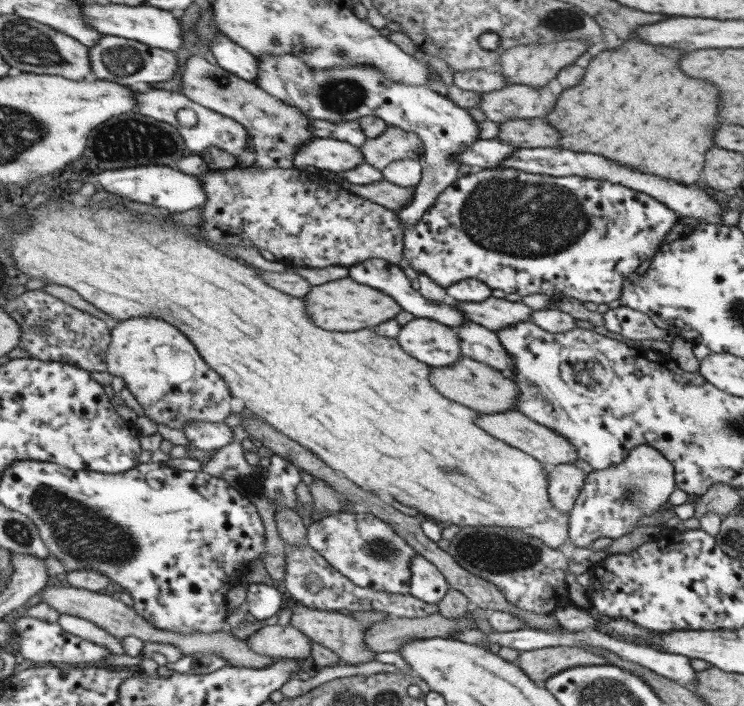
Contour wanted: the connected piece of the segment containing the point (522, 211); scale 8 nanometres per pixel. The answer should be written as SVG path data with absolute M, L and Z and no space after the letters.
M475 169L473 172L469 173L465 176L458 177L449 187L446 187L439 195L438 198L434 201L434 204L430 205L429 210L425 210L425 213L422 215L422 218L419 220L419 223L411 227L406 227L403 229L403 262L404 264L409 264L412 268L416 269L416 272L419 274L425 274L429 276L434 282L438 283L442 288L446 288L452 286L455 282L460 282L460 280L464 279L476 279L482 281L484 284L488 285L491 289L503 290L506 294L519 294L520 296L528 296L529 294L545 294L549 296L552 300L560 296L569 296L570 298L576 298L576 300L581 300L584 302L595 302L596 304L610 304L610 302L614 302L614 300L618 300L620 298L621 292L623 291L623 284L625 282L625 278L634 273L636 268L644 262L644 260L648 260L648 258L654 258L655 254L660 250L661 244L660 242L664 242L664 238L666 238L666 234L670 232L671 228L674 228L676 224L679 222L679 217L677 214L670 210L665 204L658 202L655 198L652 198L649 194L645 192L637 192L634 189L628 188L623 184L616 184L610 181L600 180L600 179L590 179L580 176L562 176L562 177L554 177L548 175L536 175L528 172L518 171L516 169Z

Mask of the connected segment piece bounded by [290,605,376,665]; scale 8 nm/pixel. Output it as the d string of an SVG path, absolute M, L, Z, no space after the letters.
M294 605L292 608L290 624L303 632L313 642L318 642L330 651L336 653L343 664L364 664L375 658L376 653L372 653L366 646L364 635L366 626L360 621L353 619L347 612L330 611L324 609L313 609L307 606Z

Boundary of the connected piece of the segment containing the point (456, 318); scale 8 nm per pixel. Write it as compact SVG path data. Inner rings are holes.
M368 259L364 263L353 264L352 267L349 267L349 277L353 278L358 284L365 284L391 296L403 310L410 312L416 318L436 320L454 329L459 327L463 322L470 321L461 310L457 310L455 306L451 305L450 300L436 302L435 300L424 298L419 290L412 288L410 285L411 280L406 276L402 266L392 264L390 261L384 259Z

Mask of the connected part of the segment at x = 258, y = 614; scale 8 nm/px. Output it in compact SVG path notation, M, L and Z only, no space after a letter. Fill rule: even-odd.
M257 583L246 587L247 597L244 608L258 620L266 620L282 609L282 596L276 587Z

